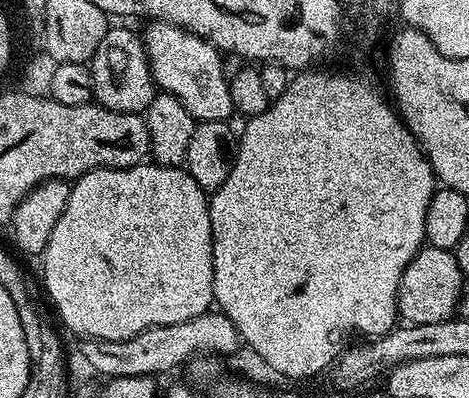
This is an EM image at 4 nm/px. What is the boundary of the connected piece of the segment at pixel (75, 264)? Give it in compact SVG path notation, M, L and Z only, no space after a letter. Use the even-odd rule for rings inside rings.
M140 164L130 166L127 170L91 170L83 174L80 178L74 179L69 204L65 204L65 212L61 212L61 220L57 220L57 228L53 228L53 236L49 236L49 244L43 249L41 255L43 261L43 286L47 289L47 294L51 297L51 302L55 305L55 310L59 313L59 318L75 334L80 334L80 339L94 340L97 342L120 342L137 337L142 330L148 330L154 326L164 326L165 324L181 324L185 320L193 320L193 316L201 316L206 310L212 309L215 293L213 292L213 248L211 247L211 208L209 205L208 191L203 190L193 180L193 176L188 174L186 169L177 166L161 166L158 164Z

